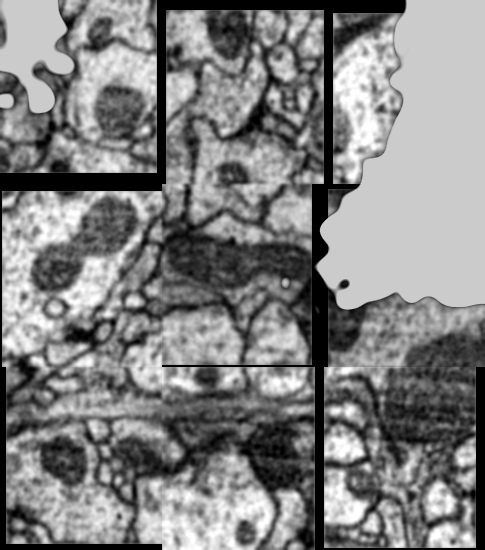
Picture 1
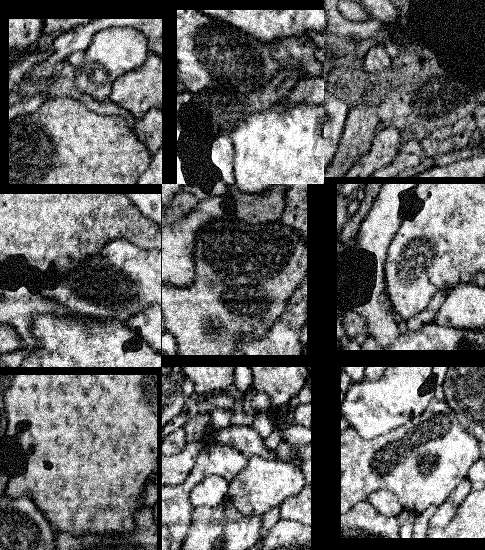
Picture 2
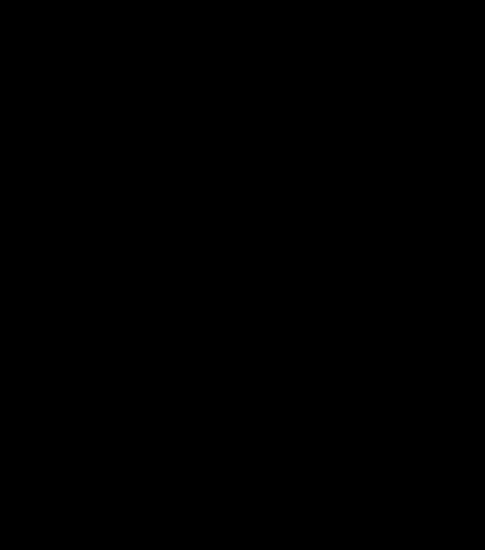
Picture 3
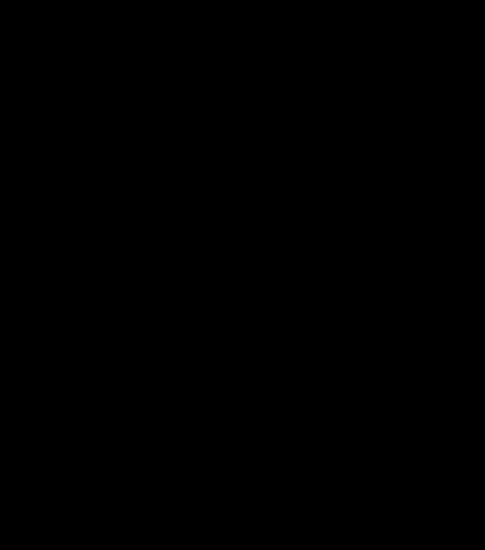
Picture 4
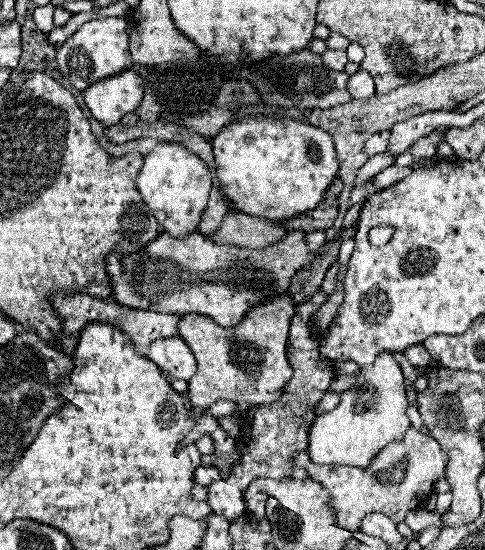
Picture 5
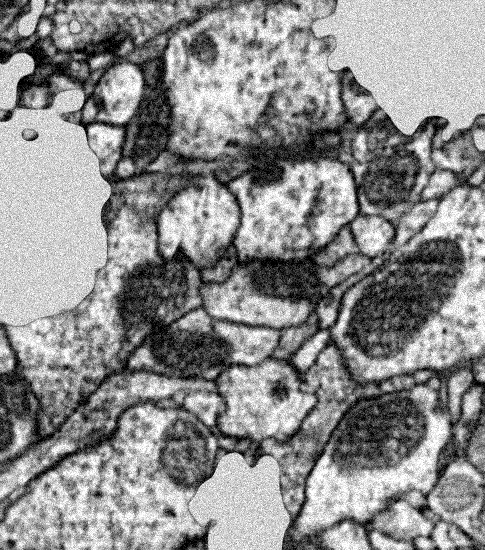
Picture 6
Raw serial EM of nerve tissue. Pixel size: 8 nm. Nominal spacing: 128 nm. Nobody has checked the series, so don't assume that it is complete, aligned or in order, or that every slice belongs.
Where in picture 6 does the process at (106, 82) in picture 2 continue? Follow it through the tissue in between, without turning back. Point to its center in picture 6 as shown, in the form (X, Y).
(117, 99)

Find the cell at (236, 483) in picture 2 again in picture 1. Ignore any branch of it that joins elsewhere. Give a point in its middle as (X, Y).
(186, 30)

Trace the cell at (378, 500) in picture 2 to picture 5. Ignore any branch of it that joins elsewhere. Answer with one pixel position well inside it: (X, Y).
(380, 526)

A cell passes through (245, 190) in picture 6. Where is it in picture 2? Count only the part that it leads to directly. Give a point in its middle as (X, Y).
(289, 157)

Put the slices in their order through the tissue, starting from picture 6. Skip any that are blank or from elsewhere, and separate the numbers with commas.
6, 1, 5, 2

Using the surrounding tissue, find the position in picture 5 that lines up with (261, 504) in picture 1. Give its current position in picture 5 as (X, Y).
(182, 43)

